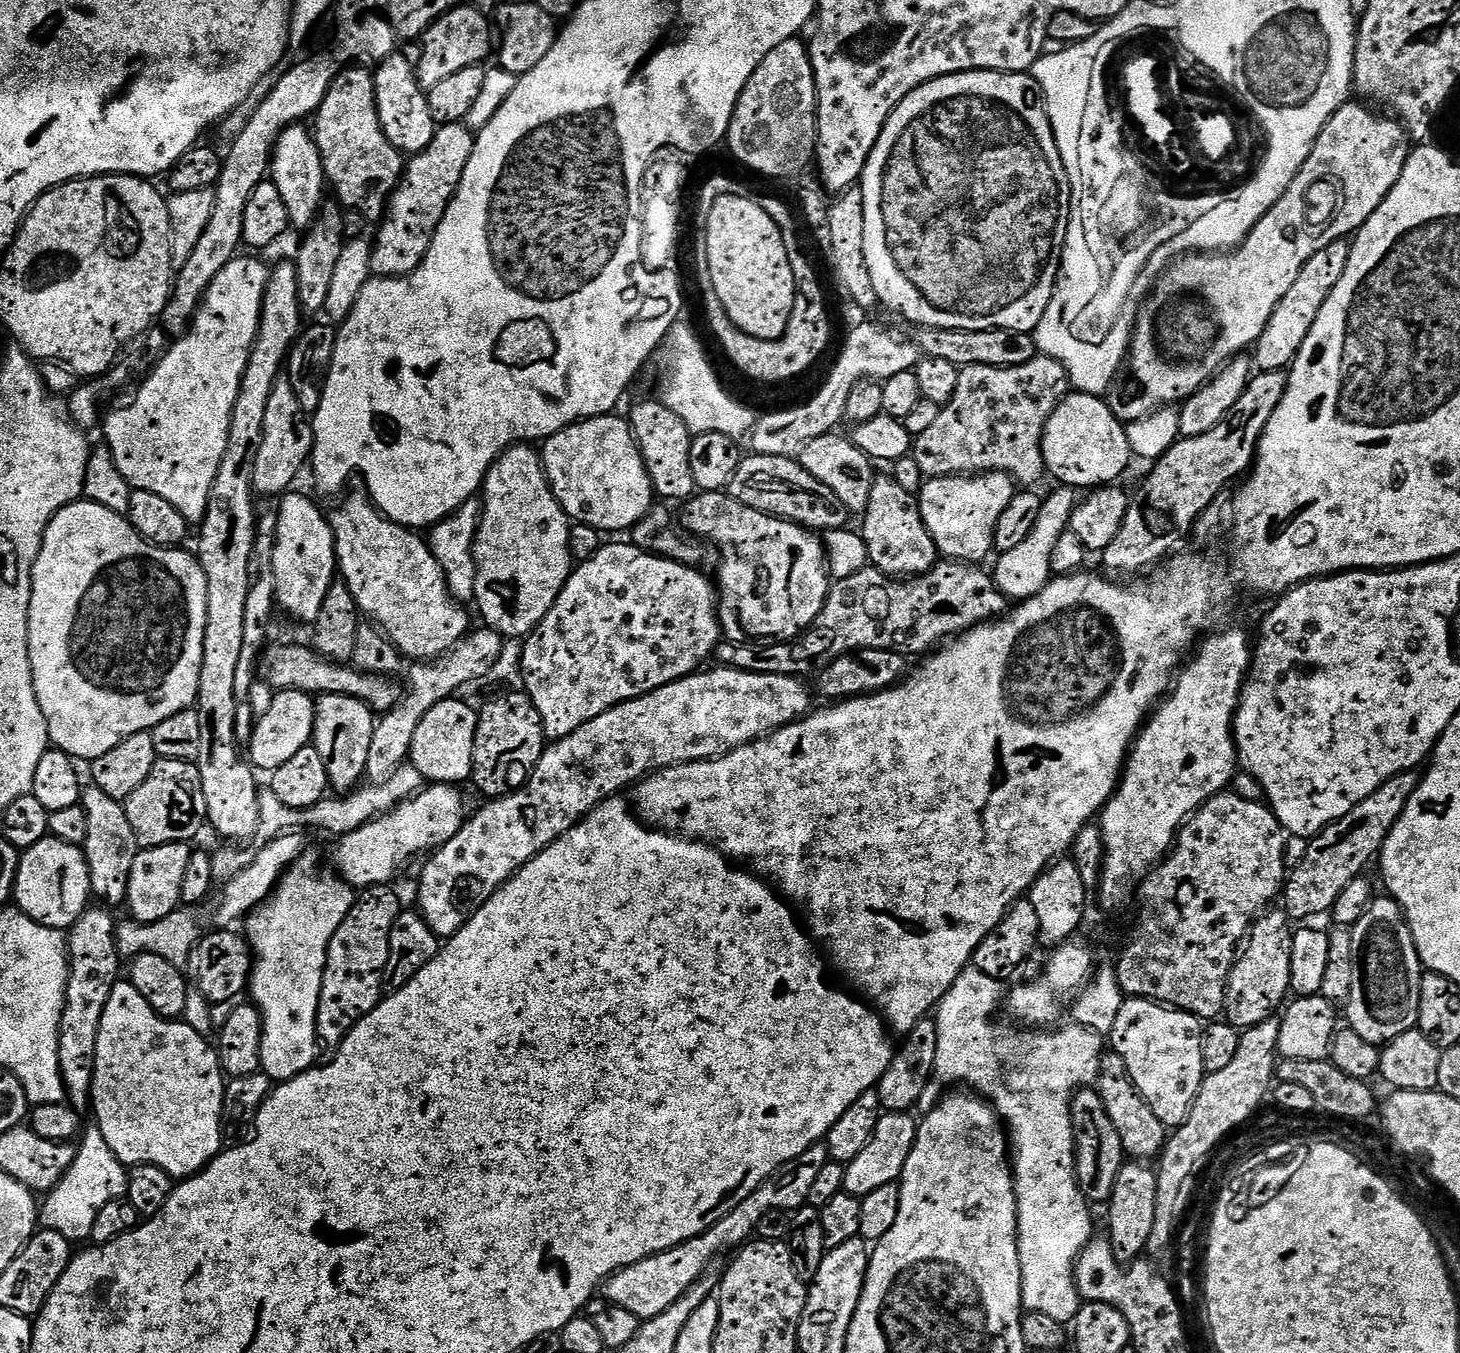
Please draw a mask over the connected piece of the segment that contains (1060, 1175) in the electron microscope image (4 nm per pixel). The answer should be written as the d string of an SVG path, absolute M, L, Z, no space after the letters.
M971 966L965 968L954 986L950 986L934 1012L938 1026L938 1050L932 1080L926 1090L922 1090L918 1108L921 1113L928 1113L936 1107L946 1090L953 1086L967 1086L973 1093L990 1101L1006 1129L1010 1141L1012 1177L1016 1179L1016 1241L1022 1270L1020 1299L1029 1312L1071 1322L1075 1320L1082 1303L1081 1294L1076 1289L1076 1260L1080 1257L1080 1251L1094 1238L1093 1209L1076 1185L1076 1129L1072 1126L1072 1097L1080 1089L1095 1085L1100 1077L1106 1055L1106 1040L1103 1035L1075 1022L1068 1022L1065 1028L1056 1026L1051 1030L1003 1028L996 1024L995 1016L999 1008L1001 1011L1005 996L1006 988L1001 981Z

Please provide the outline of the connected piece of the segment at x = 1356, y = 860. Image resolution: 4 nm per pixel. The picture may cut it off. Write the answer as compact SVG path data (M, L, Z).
M1416 770L1403 772L1390 778L1382 786L1378 786L1378 790L1374 790L1374 794L1370 794L1370 798L1358 802L1358 806L1354 806L1354 810L1350 810L1350 814L1346 814L1340 820L1335 820L1330 827L1323 828L1318 835L1309 839L1306 858L1303 858L1297 868L1291 869L1287 873L1282 889L1282 901L1284 900L1282 908L1288 913L1289 920L1308 922L1311 921L1308 920L1311 916L1320 916L1323 912L1324 915L1331 913L1334 902L1338 902L1338 894L1342 894L1342 890L1346 890L1346 886L1350 886L1352 880L1361 879L1365 875L1364 867L1371 860L1373 863L1379 857L1380 848L1386 842L1394 822L1398 822L1402 810L1406 810L1406 802L1410 802L1410 794L1414 794L1414 790L1418 790L1420 778L1421 773Z

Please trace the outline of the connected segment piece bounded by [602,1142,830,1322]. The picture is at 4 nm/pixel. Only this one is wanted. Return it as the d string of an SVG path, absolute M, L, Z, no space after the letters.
M821 1142L811 1144L798 1158L786 1162L774 1174L770 1174L730 1214L726 1214L714 1226L710 1226L702 1234L682 1242L665 1252L655 1252L653 1256L647 1256L645 1260L634 1262L630 1266L620 1268L613 1272L602 1284L603 1299L609 1300L614 1306L622 1306L622 1310L630 1310L640 1321L646 1321L662 1314L666 1306L674 1306L694 1282L706 1271L709 1264L717 1259L719 1252L724 1252L727 1248L731 1250L739 1249L741 1246L753 1239L758 1222L762 1214L767 1214L770 1210L782 1210L789 1214L805 1207L810 1198L810 1189L817 1175L830 1161L828 1159L827 1143Z

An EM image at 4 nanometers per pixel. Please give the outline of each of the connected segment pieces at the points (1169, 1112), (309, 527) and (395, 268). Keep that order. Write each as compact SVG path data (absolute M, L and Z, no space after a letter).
M1125 999L1110 1035L1111 1051L1118 1053L1130 1070L1134 1086L1154 1110L1165 1129L1181 1128L1196 1101L1205 1078L1202 1042L1205 1025L1199 1016L1157 1004L1155 1000Z
M289 491L278 504L280 513L270 571L275 603L279 607L281 604L294 619L312 626L318 618L318 610L322 610L326 590L338 576L336 543L329 517L320 513L319 506L310 497L296 491Z
M467 123L442 124L437 127L430 146L405 163L404 175L388 200L384 219L379 221L376 241L373 239L370 244L373 277L407 276L422 263L450 202L456 196L475 145L476 137Z

